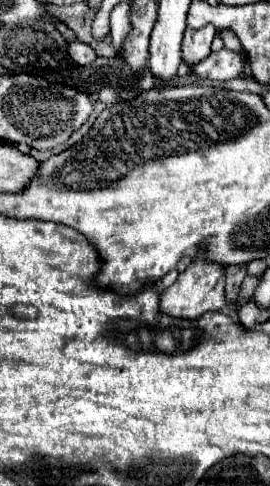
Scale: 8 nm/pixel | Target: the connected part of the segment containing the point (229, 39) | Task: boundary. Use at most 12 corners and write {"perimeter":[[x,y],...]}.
{"perimeter":[[230,29],[218,31],[226,49],[238,51],[242,45]]}

